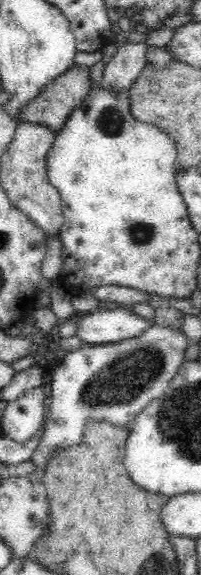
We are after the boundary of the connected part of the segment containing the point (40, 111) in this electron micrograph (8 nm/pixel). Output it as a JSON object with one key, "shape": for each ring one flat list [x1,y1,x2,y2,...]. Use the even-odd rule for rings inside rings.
{"shape":[[73,65,68,71,50,80,26,107,18,121,38,122,60,131,69,115,83,103,91,91,90,68]]}

